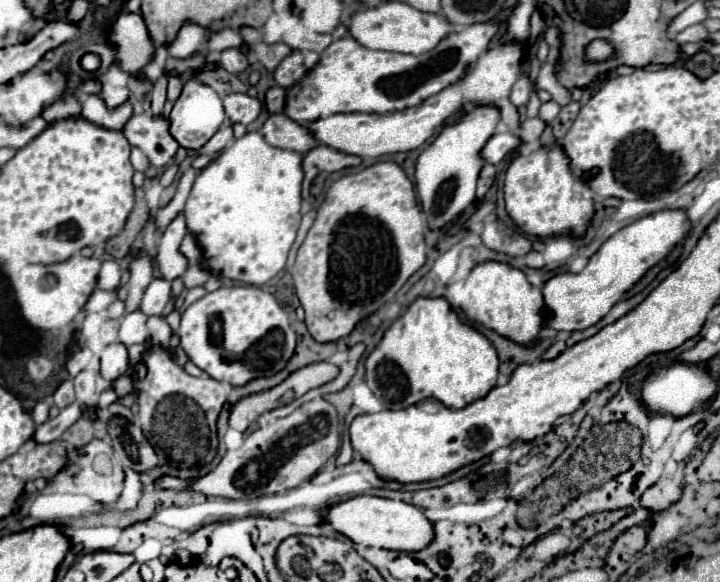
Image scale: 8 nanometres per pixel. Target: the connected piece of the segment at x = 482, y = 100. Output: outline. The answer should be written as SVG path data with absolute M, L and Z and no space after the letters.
M502 43L488 49L484 55L478 57L476 65L454 85L442 89L440 93L424 99L420 105L404 109L404 111L392 111L392 113L338 113L332 117L318 119L310 123L312 135L318 139L318 143L324 143L332 149L358 155L358 157L380 157L380 155L392 155L392 153L408 153L420 149L434 133L440 129L452 115L462 111L466 105L472 107L496 107L500 109L502 125L506 125L510 131L516 131L520 127L518 111L510 101L510 89L516 83L520 75L520 65L524 57L526 47L522 43Z

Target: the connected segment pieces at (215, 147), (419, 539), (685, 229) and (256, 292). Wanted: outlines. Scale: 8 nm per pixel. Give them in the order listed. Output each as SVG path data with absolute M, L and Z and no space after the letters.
M226 123L226 127L220 127L220 131L200 149L200 153L220 153L230 141L232 141L232 125Z
M358 495L344 503L332 505L326 515L326 523L330 523L338 533L350 537L356 545L390 549L390 551L416 553L426 549L434 539L434 525L428 521L422 509L404 501L392 501L370 495Z
M684 209L658 211L626 225L604 241L604 245L590 257L582 273L562 273L544 285L546 313L550 313L546 325L556 331L576 331L598 323L612 309L612 305L618 303L622 295L646 275L650 267L668 257L672 249L686 239L690 229L692 223Z
M240 285L240 287L220 287L218 291L206 293L202 299L192 303L184 313L182 313L182 323L178 327L178 337L180 345L186 351L188 359L208 373L212 379L230 383L234 387L242 387L252 379L258 377L270 377L276 375L286 367L290 357L294 355L296 349L296 333L288 323L288 315L284 309L278 305L272 293L252 287L252 285Z

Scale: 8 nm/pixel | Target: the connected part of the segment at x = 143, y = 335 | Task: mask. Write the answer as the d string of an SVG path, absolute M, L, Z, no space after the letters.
M134 311L130 315L126 315L120 321L120 333L118 333L118 341L126 347L136 345L136 343L146 343L150 333L146 327L146 315L142 311Z

